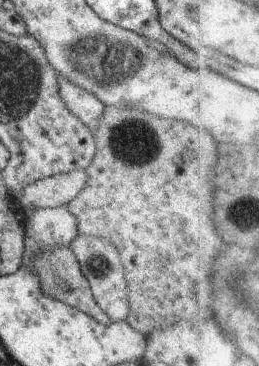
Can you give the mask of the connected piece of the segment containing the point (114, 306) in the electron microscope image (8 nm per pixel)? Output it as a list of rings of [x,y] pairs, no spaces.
[[[77,235],[70,243],[69,248],[79,264],[81,275],[88,283],[96,306],[111,320],[112,323],[124,321],[129,311],[133,308],[128,301],[126,280],[123,275],[122,265],[117,260],[114,246],[105,244],[97,238]]]

